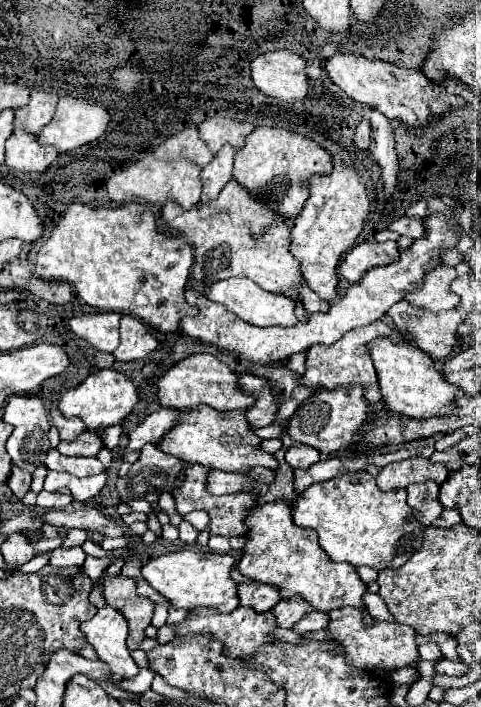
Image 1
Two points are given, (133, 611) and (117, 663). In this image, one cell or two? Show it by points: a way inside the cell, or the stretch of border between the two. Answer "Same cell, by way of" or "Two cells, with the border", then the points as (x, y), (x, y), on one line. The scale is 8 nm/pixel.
Two cells, with the border (107, 605), (121, 612), (127, 620), (128, 637), (126, 646), (129, 651)

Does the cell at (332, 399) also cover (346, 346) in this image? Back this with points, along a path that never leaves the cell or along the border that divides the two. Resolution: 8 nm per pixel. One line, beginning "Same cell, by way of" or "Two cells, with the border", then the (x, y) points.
Two cells, with the border (315, 391), (320, 391), (321, 389), (335, 390), (360, 385), (363, 388), (364, 400), (369, 402), (371, 407)

